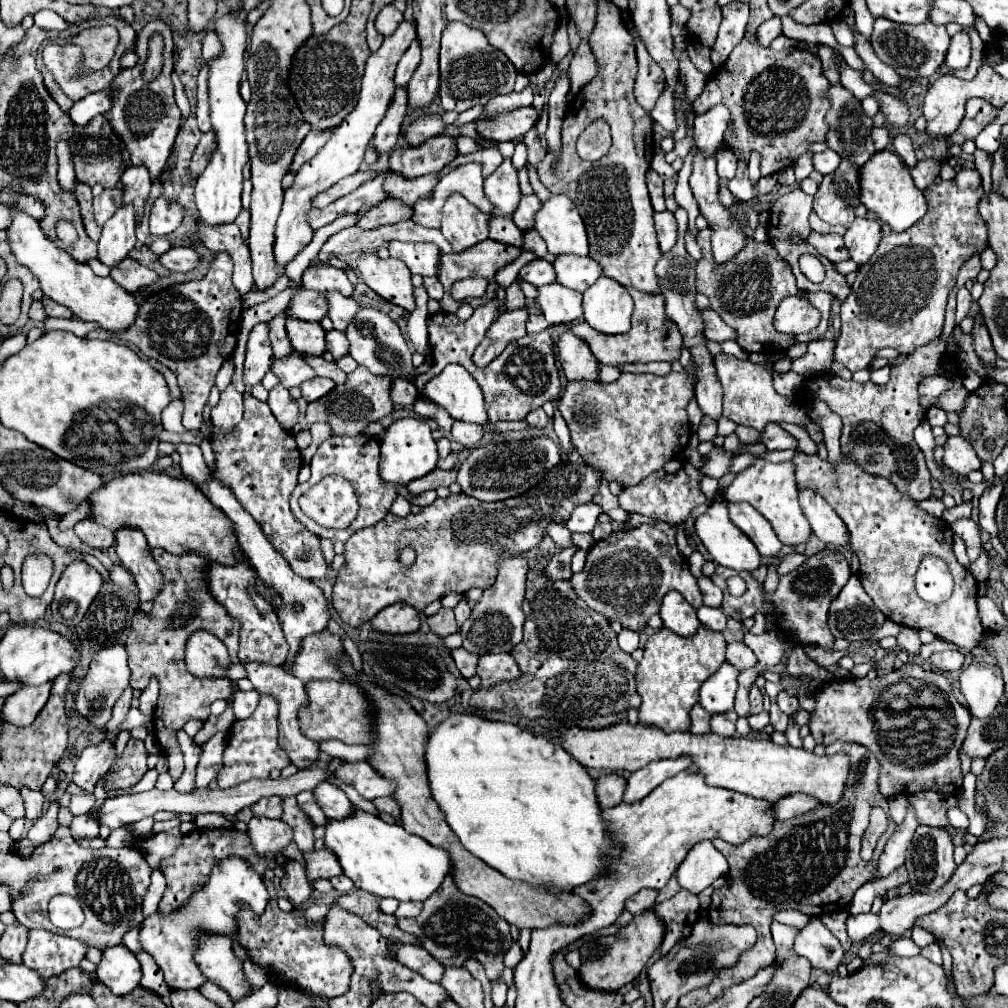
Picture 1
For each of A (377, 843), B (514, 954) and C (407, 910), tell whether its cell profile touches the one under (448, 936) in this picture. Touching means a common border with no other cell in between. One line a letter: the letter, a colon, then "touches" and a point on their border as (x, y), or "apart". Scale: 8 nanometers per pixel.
A: touches (437, 888)
B: touches (503, 958)
C: touches (412, 917)

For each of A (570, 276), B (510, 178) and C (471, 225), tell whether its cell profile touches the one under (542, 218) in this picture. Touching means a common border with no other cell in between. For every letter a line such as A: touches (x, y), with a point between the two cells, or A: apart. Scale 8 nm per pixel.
A: touches (572, 253)
B: apart
C: apart

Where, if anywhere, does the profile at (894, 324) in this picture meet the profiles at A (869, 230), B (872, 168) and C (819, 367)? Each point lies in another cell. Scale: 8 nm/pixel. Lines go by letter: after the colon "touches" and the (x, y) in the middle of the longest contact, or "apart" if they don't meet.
A: touches (877, 246)
B: touches (914, 223)
C: touches (834, 350)

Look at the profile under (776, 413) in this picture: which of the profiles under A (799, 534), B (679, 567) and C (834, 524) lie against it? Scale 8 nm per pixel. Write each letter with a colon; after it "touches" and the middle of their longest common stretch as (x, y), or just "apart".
A: apart
B: apart
C: apart

